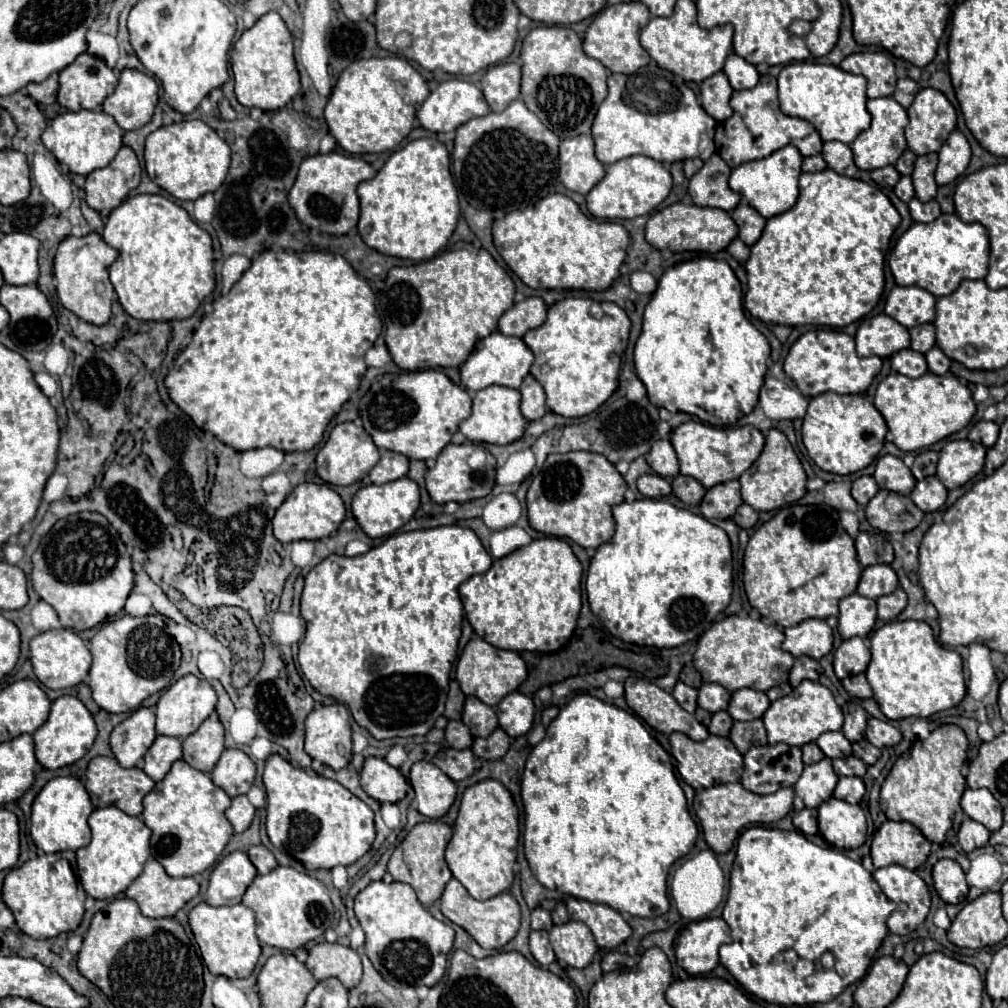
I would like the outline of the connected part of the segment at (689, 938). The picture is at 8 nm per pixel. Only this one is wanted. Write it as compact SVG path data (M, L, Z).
M722 918L690 922L676 940L676 962L692 976L708 974L718 964L718 948L730 940L730 928Z

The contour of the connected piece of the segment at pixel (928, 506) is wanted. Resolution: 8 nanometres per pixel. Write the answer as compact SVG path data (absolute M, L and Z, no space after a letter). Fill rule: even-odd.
M930 476L930 478L924 478L920 480L910 498L912 502L922 510L922 512L936 512L940 506L944 506L946 502L946 488L942 486L942 482L936 478L936 476Z

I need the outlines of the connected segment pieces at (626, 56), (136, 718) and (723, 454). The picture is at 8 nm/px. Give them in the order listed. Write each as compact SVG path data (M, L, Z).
M620 2L606 6L588 26L584 34L584 52L604 64L606 70L618 74L634 74L650 62L650 56L640 46L640 30L650 22L650 10L642 2Z
M138 708L124 722L120 722L110 736L110 748L122 768L134 768L156 738L154 712Z
M684 422L680 424L670 438L678 460L680 474L692 476L702 482L704 488L712 488L720 482L728 482L738 478L744 470L748 470L764 448L764 436L754 426L738 426L738 428L716 428L704 422Z

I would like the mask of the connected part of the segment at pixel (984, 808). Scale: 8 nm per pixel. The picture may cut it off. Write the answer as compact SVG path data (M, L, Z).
M966 788L960 806L972 820L984 824L988 830L998 830L1002 826L1002 806L986 788Z

